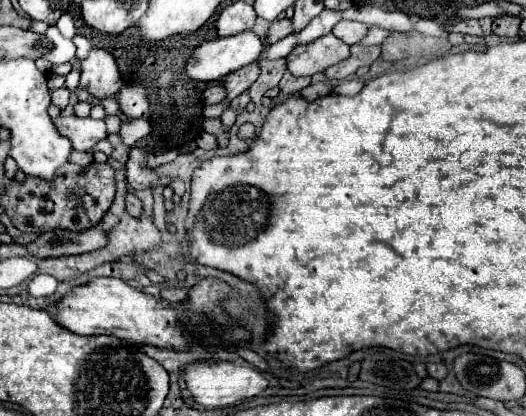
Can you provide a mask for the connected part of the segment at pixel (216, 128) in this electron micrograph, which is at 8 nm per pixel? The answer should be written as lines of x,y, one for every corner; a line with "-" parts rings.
214,117
214,119
204,119
204,131
214,135
218,139
218,145
220,147
226,147
228,145
228,139
230,139
230,131
222,125
220,117

